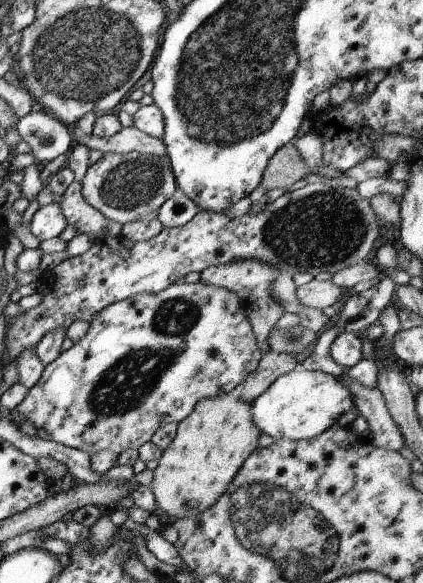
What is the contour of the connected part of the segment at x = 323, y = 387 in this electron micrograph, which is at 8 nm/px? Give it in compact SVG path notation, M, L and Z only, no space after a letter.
M298 363L291 371L277 377L271 385L251 401L252 422L261 434L271 436L274 440L287 438L291 441L308 440L323 433L330 425L337 422L341 414L354 407L354 399L347 387L342 386L339 377L321 372L320 370L308 371Z

